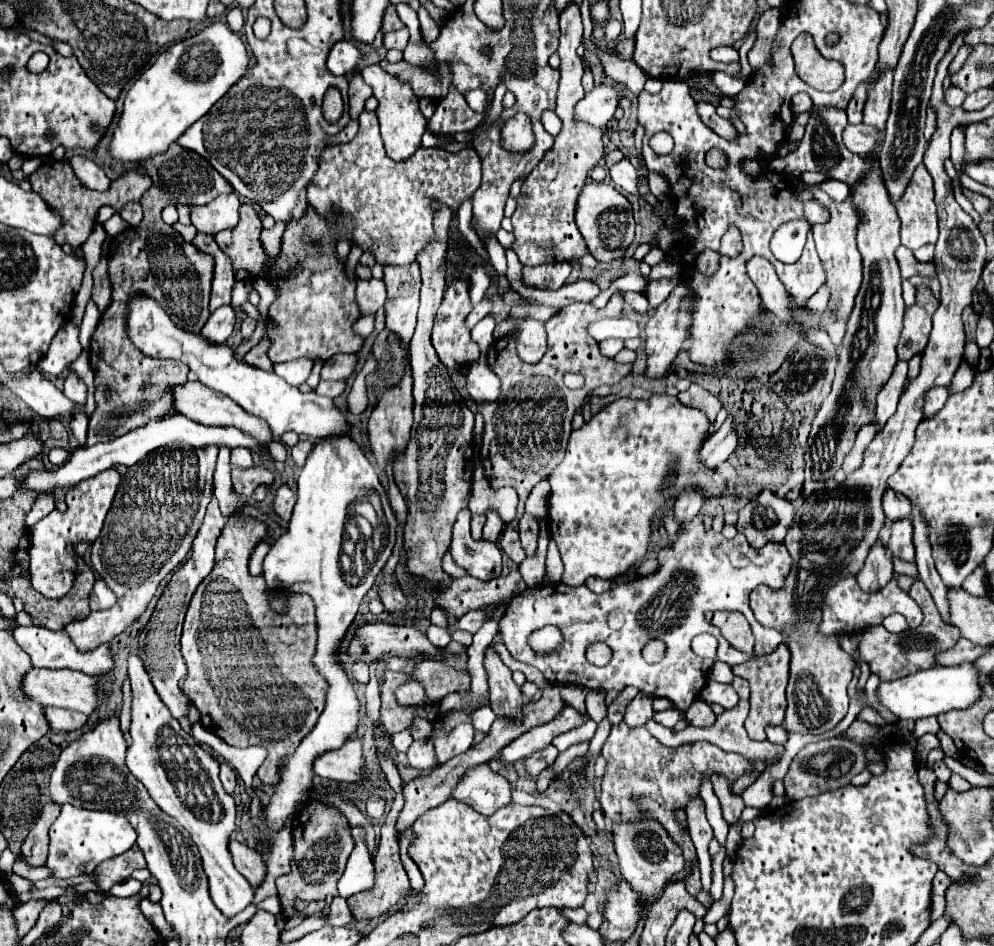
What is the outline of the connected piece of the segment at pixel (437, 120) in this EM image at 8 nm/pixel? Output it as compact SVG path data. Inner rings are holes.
M455 90L449 92L445 96L445 100L439 102L433 118L427 122L427 128L431 128L431 132L439 134L439 132L449 132L449 134L457 134L457 132L467 132L469 128L473 128L477 124L475 118L483 118L481 114L473 112L465 98Z

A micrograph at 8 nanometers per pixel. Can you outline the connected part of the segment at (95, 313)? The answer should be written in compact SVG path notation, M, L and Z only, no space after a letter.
M89 300L87 306L85 306L83 322L81 322L81 344L83 344L83 356L85 356L87 350L89 350L89 340L91 340L91 334L93 334L93 330L95 330L97 322L99 322L99 316L101 316L101 312L99 312L97 304L95 304L93 300Z

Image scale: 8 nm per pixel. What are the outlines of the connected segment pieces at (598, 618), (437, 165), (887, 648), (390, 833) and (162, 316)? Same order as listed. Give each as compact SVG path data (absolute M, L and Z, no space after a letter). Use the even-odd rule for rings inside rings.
M697 514L691 522L681 526L679 538L669 548L661 550L657 560L661 566L655 574L629 582L617 582L617 586L603 594L593 594L585 586L569 588L563 582L543 584L527 594L517 594L507 606L507 612L511 612L511 654L521 662L539 668L545 680L551 684L569 682L589 690L605 692L637 686L651 696L669 698L679 710L687 710L695 702L697 692L701 692L705 686L707 672L713 666L713 660L699 658L691 650L693 636L701 632L713 634L719 640L717 660L729 662L731 666L747 660L745 652L735 650L721 636L721 630L705 620L707 610L739 610L745 614L755 634L755 654L769 654L783 642L783 636L777 630L759 624L749 608L749 594L753 588L759 584L781 588L783 578L789 574L791 556L783 542L769 542L761 550L753 550L743 534L737 534L733 540L725 540L721 534L705 532L703 514ZM613 610L623 614L621 628L611 628L607 622ZM547 624L559 626L565 642L559 652L541 658L529 648L527 636L529 632ZM651 638L659 638L667 644L665 662L647 664L641 658L641 650ZM595 642L605 642L613 650L611 662L603 668L593 666L585 656L587 646Z
M363 110L359 116L359 132L351 142L325 146L319 158L319 170L313 180L307 184L307 200L309 206L315 208L319 218L335 222L337 242L347 238L351 244L359 246L363 252L373 252L377 264L381 266L409 266L415 262L417 254L425 250L425 246L433 240L433 202L443 202L455 214L465 200L471 200L475 190L481 186L481 158L475 150L459 150L447 152L441 148L419 148L411 158L403 162L395 162L387 156L383 148L383 140L379 134L379 124L375 112Z
M915 580L915 584L909 590L909 596L917 604L921 604L921 612L925 616L921 626L907 628L901 634L893 634L893 632L885 630L885 626L873 626L873 630L869 630L861 636L861 644L859 644L861 660L869 662L871 672L877 674L881 680L895 680L895 678L903 678L903 676L919 672L919 670L935 668L937 666L935 656L941 650L955 646L957 640L961 638L961 632L955 626L943 622L937 606L933 606L933 596L929 594L929 590L925 590L925 584L921 580Z
M397 792L395 802L393 802L393 806L391 806L391 810L387 814L387 820L381 826L381 840L379 840L377 852L373 856L373 860L375 860L375 890L363 890L363 892L353 894L353 896L347 898L347 904L351 908L351 914L353 914L355 922L379 918L379 916L389 912L395 904L399 904L401 900L405 900L411 894L409 878L407 878L407 872L403 868L403 862L399 858L399 840L397 840L397 818L399 818L399 814L403 810L403 804L405 804L403 794Z
M135 294L127 302L127 314L125 314L125 330L131 342L147 356L151 358L165 358L165 360L179 360L193 370L199 380L229 396L233 402L237 402L241 408L245 408L247 414L253 414L261 420L265 420L271 428L273 440L281 440L281 436L289 430L297 434L307 434L315 440L331 436L331 434L345 434L349 432L349 424L339 414L331 398L317 396L315 392L299 392L299 388L289 386L283 378L277 378L277 374L261 370L257 366L247 364L243 358L237 358L235 348L229 344L217 346L215 342L209 342L203 334L193 334L185 330L183 326L177 326L161 306L157 306L155 298L149 298L145 294Z

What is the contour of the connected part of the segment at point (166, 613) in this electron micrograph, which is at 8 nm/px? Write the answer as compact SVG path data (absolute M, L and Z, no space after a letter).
M215 496L211 498L207 512L205 512L205 520L193 540L193 548L191 548L191 556L185 564L181 564L171 580L167 582L163 594L157 600L157 606L151 614L151 620L147 622L147 626L139 632L139 652L137 656L141 658L141 662L145 664L147 674L151 676L151 682L157 690L157 694L161 696L161 700L165 702L165 706L171 710L171 714L181 722L181 726L189 732L189 720L187 720L187 712L189 712L189 700L187 696L181 692L179 682L181 678L187 674L187 666L185 660L181 658L181 648L179 648L179 638L181 638L181 626L183 626L183 618L189 606L189 600L195 592L195 588L201 584L201 580L205 576L209 576L209 572L213 570L213 560L215 560L215 542L221 534L225 526L225 516L221 516L219 504L215 500Z

